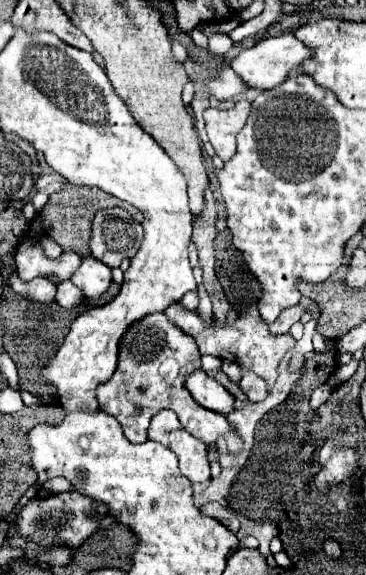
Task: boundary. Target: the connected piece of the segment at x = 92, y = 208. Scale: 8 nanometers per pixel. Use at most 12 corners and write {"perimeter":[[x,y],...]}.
{"perimeter":[[68,184],[48,198],[44,234],[88,256],[98,210],[132,204],[88,186]]}

